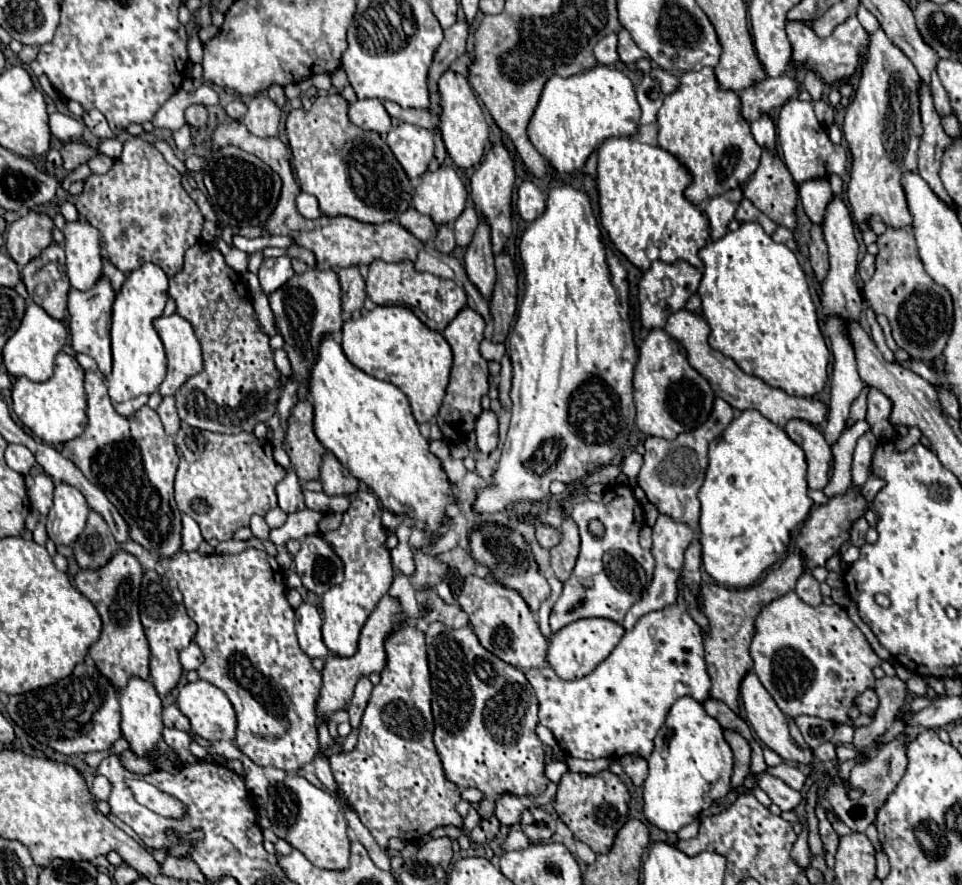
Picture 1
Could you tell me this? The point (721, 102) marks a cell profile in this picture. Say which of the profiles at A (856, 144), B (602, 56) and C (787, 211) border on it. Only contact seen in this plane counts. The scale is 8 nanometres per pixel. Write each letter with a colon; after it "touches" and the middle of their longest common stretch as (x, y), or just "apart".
A: apart
B: apart
C: touches (754, 171)

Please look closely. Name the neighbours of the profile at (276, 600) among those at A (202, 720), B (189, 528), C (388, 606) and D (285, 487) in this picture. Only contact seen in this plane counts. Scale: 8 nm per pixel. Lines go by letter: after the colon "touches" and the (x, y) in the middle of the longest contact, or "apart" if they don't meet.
A: touches (228, 700)
B: touches (188, 552)
C: touches (317, 698)
D: apart

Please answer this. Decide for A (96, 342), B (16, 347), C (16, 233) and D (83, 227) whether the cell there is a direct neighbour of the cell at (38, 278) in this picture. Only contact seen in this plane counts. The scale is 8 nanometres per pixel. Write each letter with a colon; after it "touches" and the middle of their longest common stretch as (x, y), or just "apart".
A: touches (67, 305)
B: touches (45, 310)
C: touches (37, 256)
D: touches (65, 267)

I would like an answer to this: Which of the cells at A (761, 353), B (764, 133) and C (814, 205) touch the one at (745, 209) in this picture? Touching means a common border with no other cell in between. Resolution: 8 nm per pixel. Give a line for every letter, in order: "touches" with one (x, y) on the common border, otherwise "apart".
A: touches (758, 224)
B: apart
C: apart

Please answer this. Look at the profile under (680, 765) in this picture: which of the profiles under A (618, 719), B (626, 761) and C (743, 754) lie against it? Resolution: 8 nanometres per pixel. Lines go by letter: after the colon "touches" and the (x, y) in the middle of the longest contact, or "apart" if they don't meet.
A: touches (666, 717)
B: touches (647, 773)
C: touches (733, 755)

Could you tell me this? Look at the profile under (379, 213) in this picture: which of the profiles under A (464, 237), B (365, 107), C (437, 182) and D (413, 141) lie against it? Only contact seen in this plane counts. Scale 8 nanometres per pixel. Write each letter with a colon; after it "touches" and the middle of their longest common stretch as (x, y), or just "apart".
A: apart
B: touches (359, 126)
C: touches (413, 196)
D: touches (397, 160)

